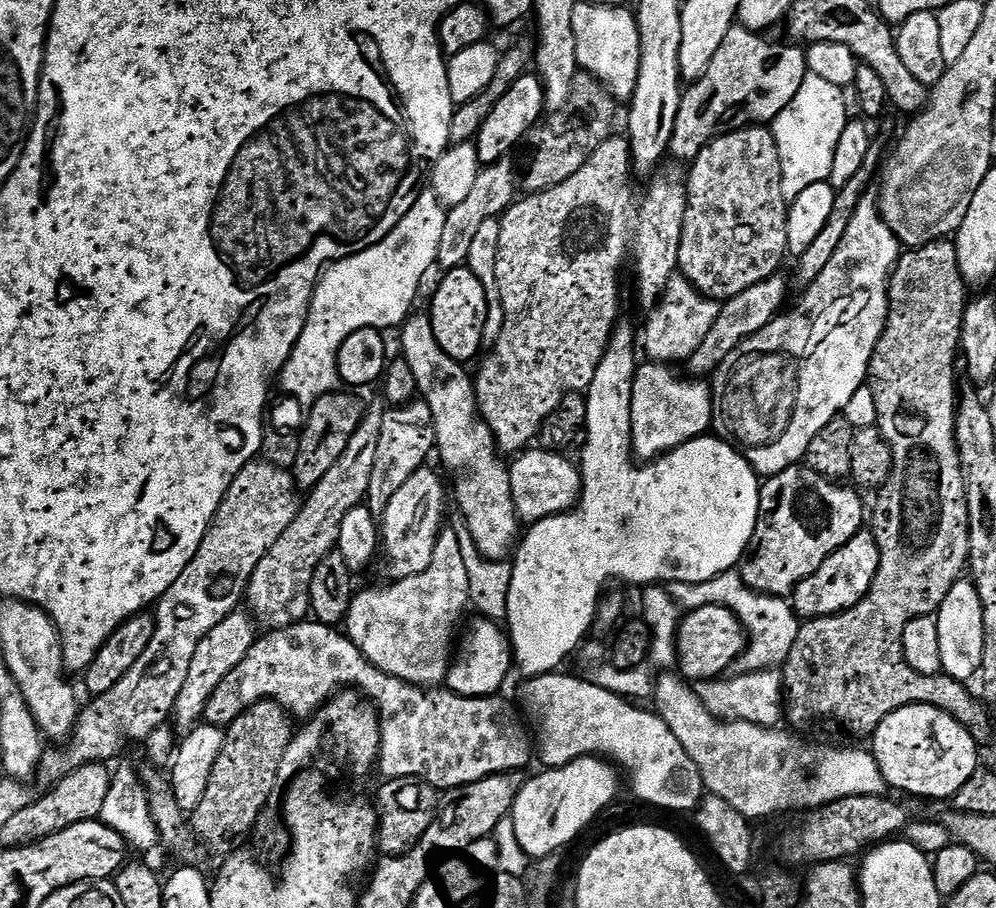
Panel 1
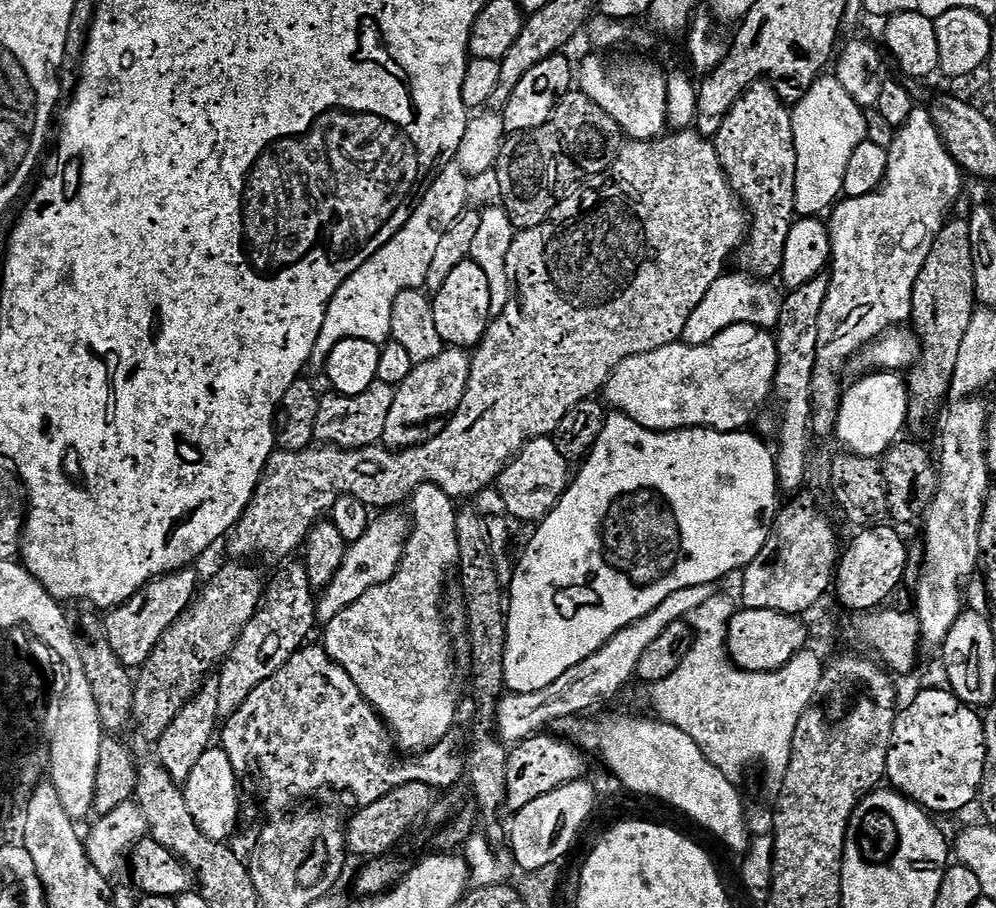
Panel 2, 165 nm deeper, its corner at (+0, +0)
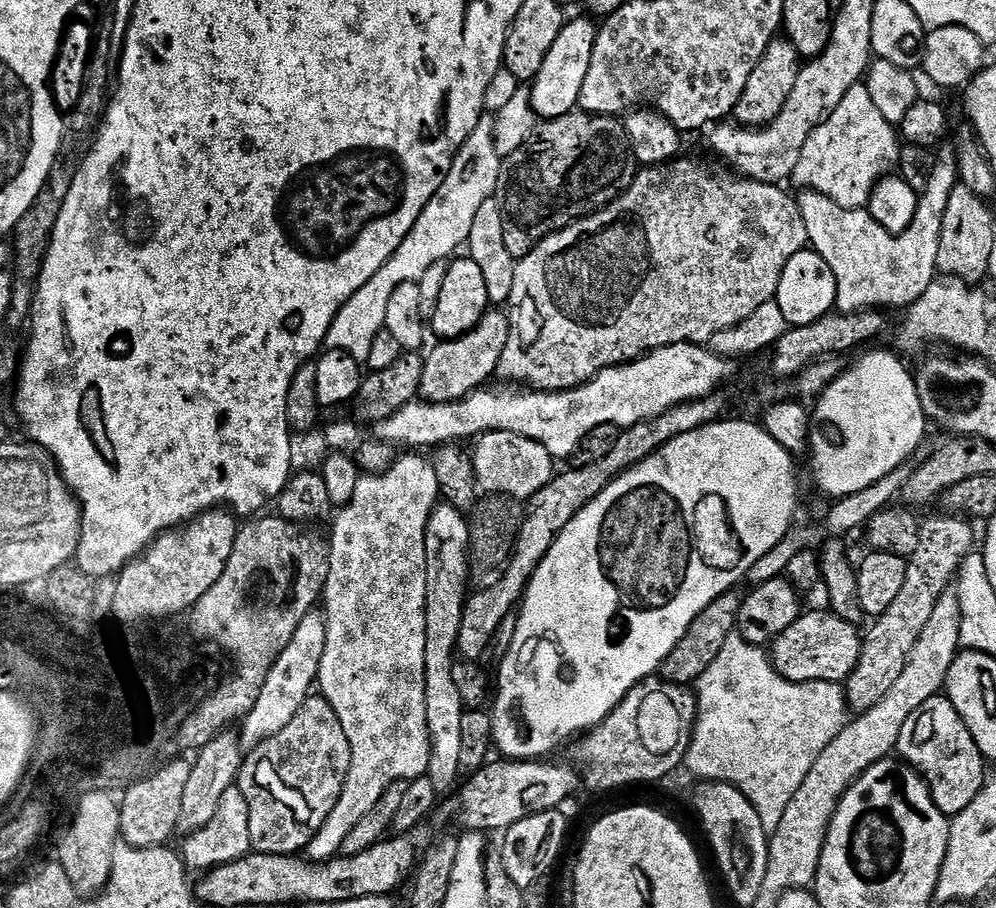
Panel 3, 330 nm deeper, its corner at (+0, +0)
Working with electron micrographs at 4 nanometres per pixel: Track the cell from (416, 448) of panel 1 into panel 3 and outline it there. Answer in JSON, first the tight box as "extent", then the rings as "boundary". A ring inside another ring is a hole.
{"extent":[420,310,508,401],"boundary":[[[489,310],[484,313],[472,331],[464,336],[459,336],[457,340],[446,340],[437,343],[437,348],[432,353],[427,353],[422,370],[422,382],[420,383],[421,393],[432,392],[433,401],[462,401],[469,392],[475,392],[489,383],[488,379],[496,376],[496,367],[502,358],[502,350],[506,350],[508,341],[508,318],[503,311]]]}

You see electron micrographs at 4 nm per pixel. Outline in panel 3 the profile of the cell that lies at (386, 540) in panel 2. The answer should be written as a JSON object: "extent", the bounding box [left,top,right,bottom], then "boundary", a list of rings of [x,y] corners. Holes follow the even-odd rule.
{"extent":[243,610,324,742],"boundary":[[[313,610],[302,618],[298,630],[294,630],[294,638],[290,638],[290,646],[278,654],[266,682],[262,686],[260,696],[252,705],[248,715],[243,717],[245,741],[259,742],[273,736],[298,714],[309,696],[313,695],[320,667],[322,666],[322,650],[324,649],[324,617],[319,611]]]}

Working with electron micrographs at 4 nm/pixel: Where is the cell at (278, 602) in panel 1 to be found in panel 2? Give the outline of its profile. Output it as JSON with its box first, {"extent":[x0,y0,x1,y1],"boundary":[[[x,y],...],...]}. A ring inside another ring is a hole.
{"extent":[216,562,317,718],"boundary":[[[288,562],[276,577],[269,579],[266,584],[264,599],[260,609],[256,611],[256,617],[244,627],[236,644],[229,652],[227,660],[219,669],[216,689],[218,690],[218,710],[221,717],[227,718],[235,714],[238,706],[250,698],[266,678],[274,678],[282,666],[290,659],[298,649],[305,647],[308,635],[312,627],[317,627],[316,606],[317,593],[312,587],[308,570],[303,563],[292,564]]]}

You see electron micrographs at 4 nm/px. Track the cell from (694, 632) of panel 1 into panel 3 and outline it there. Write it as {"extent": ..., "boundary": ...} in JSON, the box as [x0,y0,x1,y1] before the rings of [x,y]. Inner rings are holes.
{"extent":[770,610,861,684],"boundary":[[[831,610],[824,612],[805,611],[770,645],[770,659],[776,673],[790,682],[830,682],[840,684],[847,681],[848,676],[858,664],[860,657],[861,633],[857,627],[844,621]]]}

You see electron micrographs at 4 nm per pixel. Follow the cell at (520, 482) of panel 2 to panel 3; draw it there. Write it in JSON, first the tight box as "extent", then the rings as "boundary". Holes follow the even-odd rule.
{"extent":[471,432,554,502],"boundary":[[[485,432],[475,441],[476,449],[471,449],[474,474],[476,475],[477,485],[485,493],[493,496],[506,496],[517,502],[527,502],[538,490],[542,490],[554,477],[554,458],[538,442],[530,438],[522,438],[522,434],[513,432]]]}

